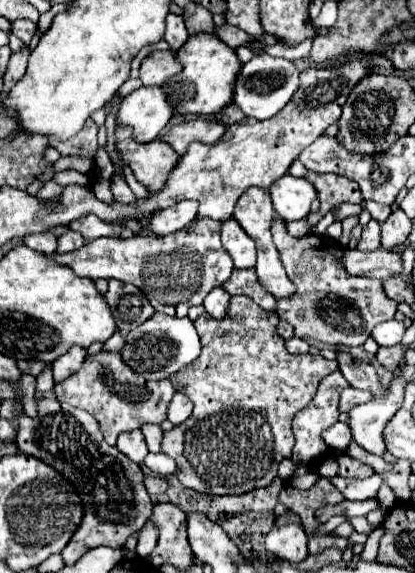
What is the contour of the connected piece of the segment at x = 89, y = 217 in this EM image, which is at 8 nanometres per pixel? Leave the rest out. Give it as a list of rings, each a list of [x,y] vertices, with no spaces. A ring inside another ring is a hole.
[[[84,214],[78,220],[74,220],[74,224],[70,222],[70,230],[80,232],[86,242],[92,242],[92,240],[96,240],[100,236],[120,238],[120,234],[122,234],[122,226],[120,224],[104,222],[96,214]]]

